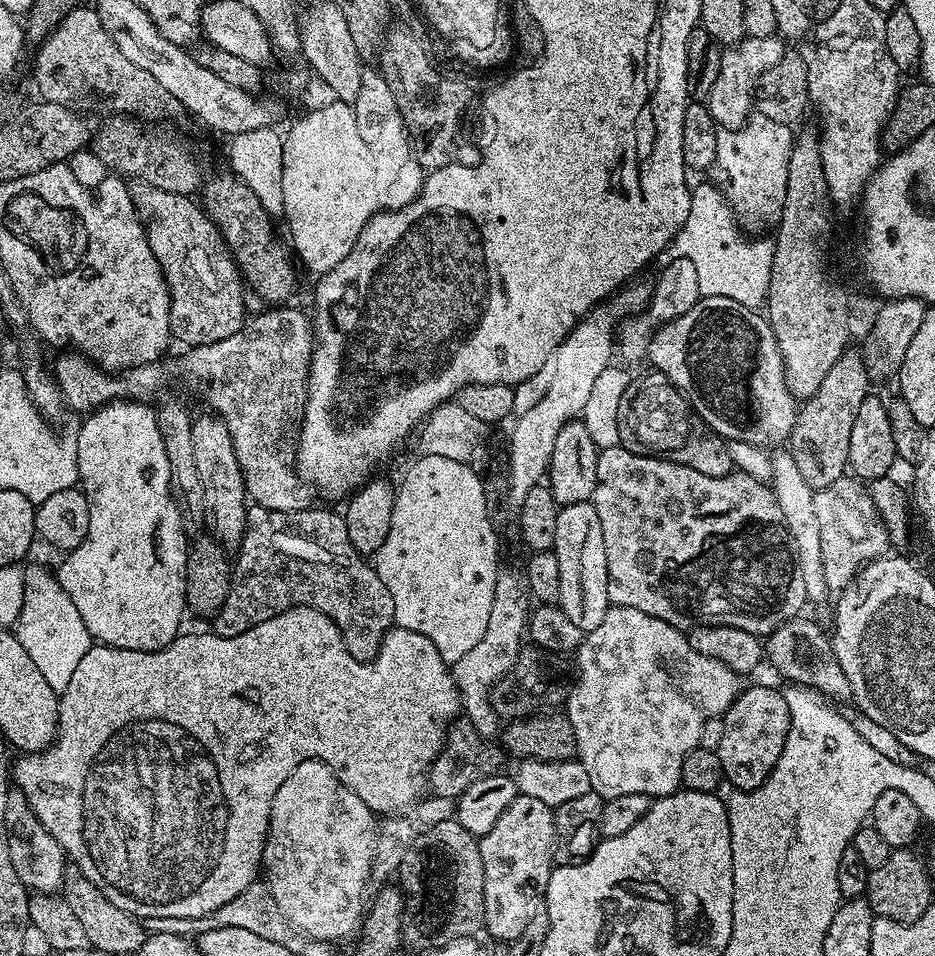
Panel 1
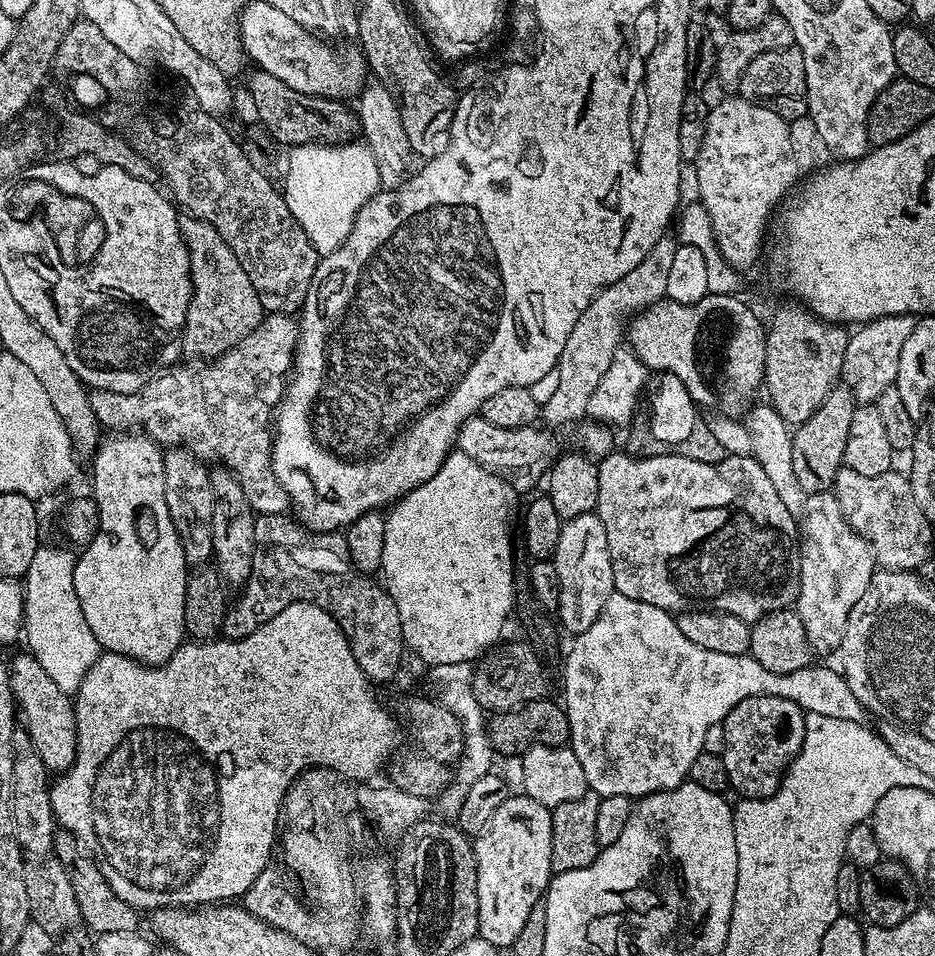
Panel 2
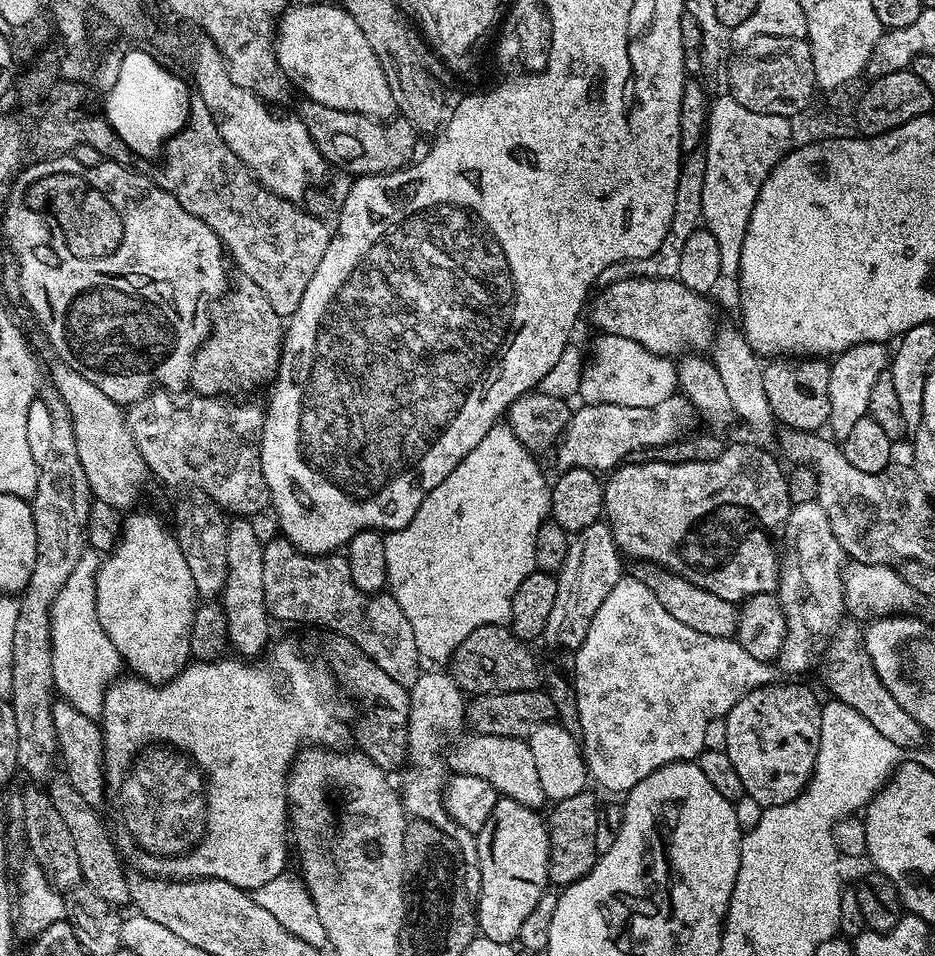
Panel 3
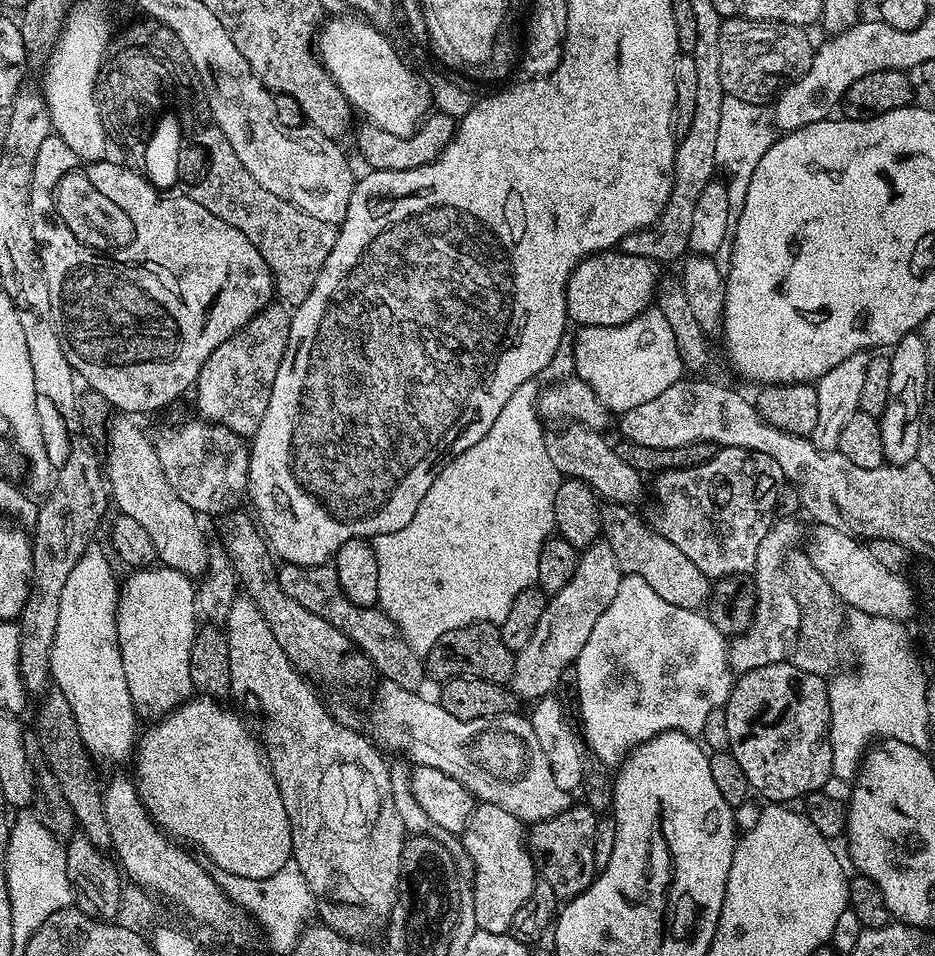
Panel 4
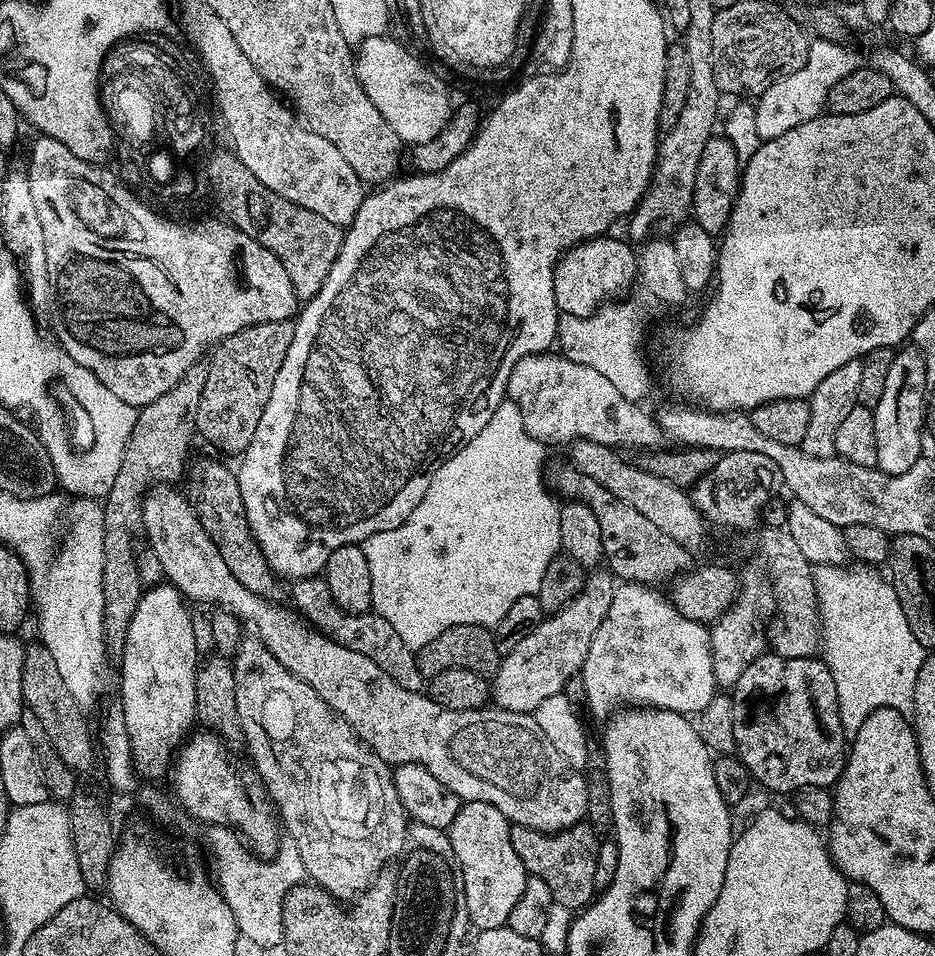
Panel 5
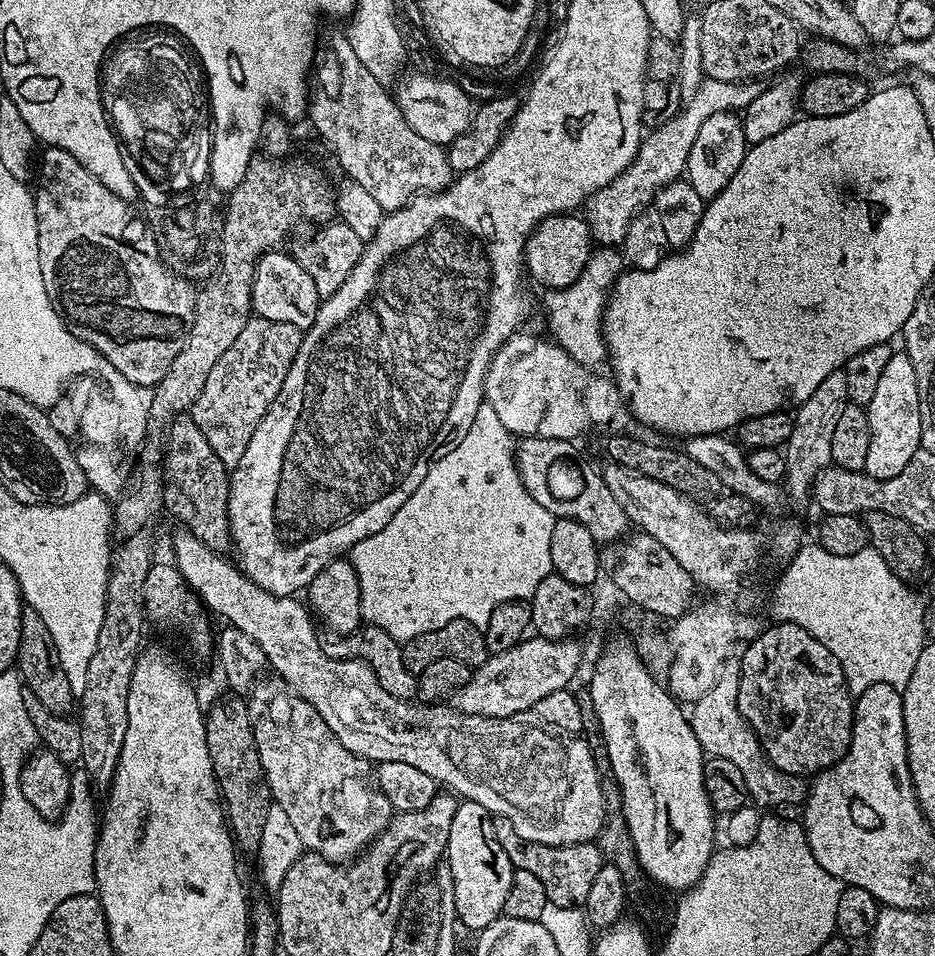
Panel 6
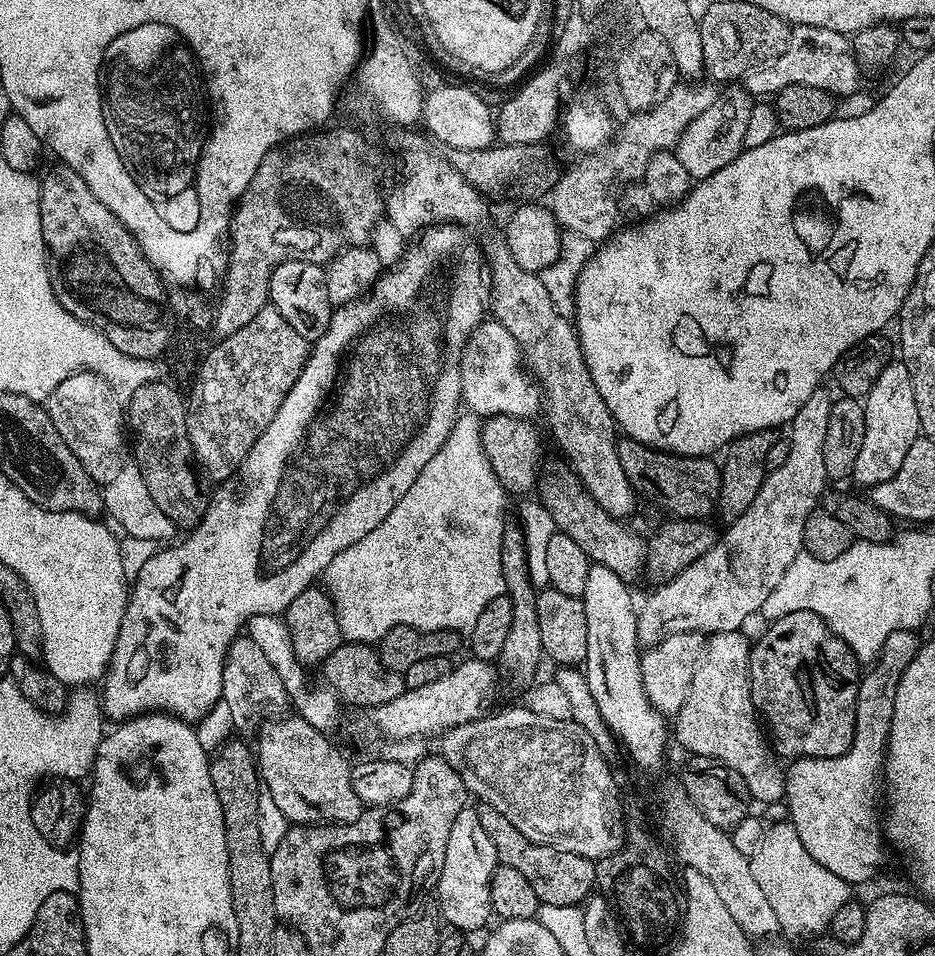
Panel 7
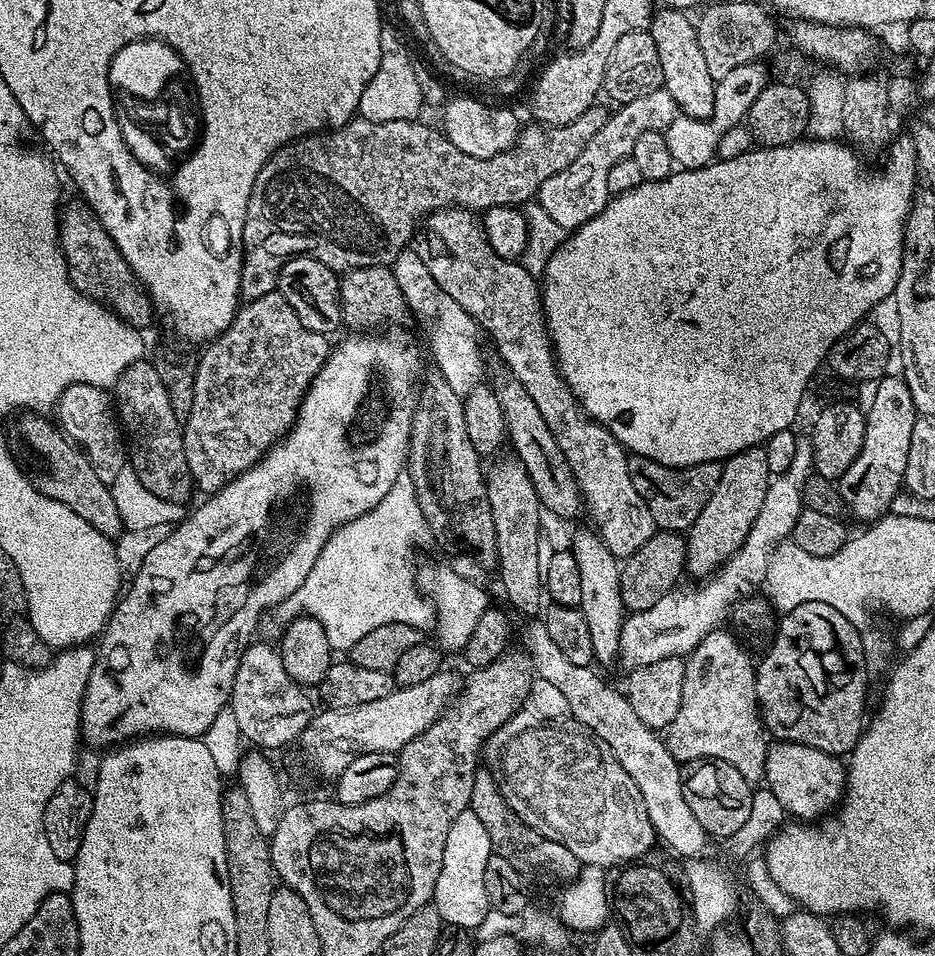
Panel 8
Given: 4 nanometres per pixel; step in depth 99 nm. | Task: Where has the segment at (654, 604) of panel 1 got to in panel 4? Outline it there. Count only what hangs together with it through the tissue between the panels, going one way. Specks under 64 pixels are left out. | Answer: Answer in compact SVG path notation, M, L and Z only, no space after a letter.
M720 448L719 451L717 451L716 456L710 458L710 462L706 462L702 466L679 468L678 470L661 472L655 477L655 480L656 496L660 499L660 513L657 514L656 520L654 519L654 527L656 531L662 534L662 538L674 542L674 546L678 546L678 550L682 550L682 554L686 554L686 558L690 558L690 562L694 562L694 566L698 566L698 570L702 570L704 576L711 578L713 581L719 582L725 578L743 577L740 576L743 572L751 573L753 569L755 569L758 546L762 546L762 538L766 538L766 534L773 526L779 492L782 491L786 485L784 475L782 474L782 466L778 466L778 462L774 462L774 458L770 458L766 454L758 454L758 450Z

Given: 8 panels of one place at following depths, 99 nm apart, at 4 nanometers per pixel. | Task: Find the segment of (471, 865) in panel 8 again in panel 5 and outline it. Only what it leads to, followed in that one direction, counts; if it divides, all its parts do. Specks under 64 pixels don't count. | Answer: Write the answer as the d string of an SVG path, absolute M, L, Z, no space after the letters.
M470 800L461 803L454 822L446 830L450 846L454 846L458 884L468 911L468 923L481 932L507 925L510 910L514 910L518 898L522 898L522 890L528 881L529 874L522 866L522 858L518 858L514 846L510 846L511 829L512 824L502 810L494 810L494 806L486 802Z

